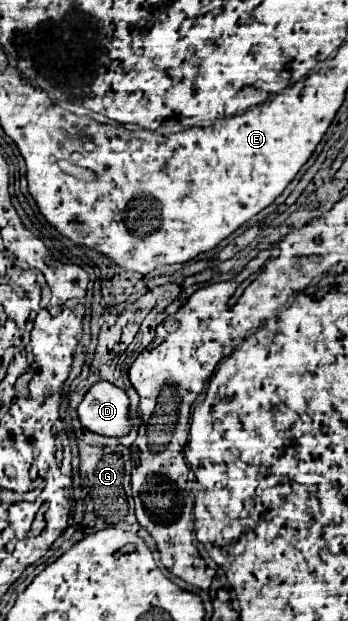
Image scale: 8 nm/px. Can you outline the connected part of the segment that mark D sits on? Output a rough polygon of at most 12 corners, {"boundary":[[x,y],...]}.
{"boundary":[[109,381],[89,387],[77,415],[99,435],[125,435],[129,397]]}

